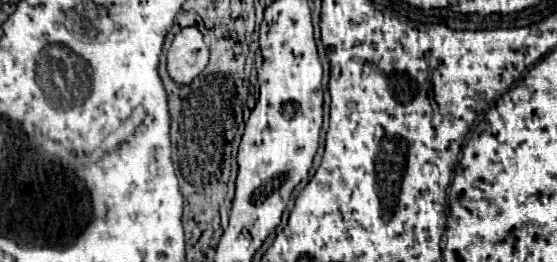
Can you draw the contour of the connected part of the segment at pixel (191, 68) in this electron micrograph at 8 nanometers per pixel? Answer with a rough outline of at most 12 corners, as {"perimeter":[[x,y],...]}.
{"perimeter":[[182,28],[166,68],[188,86],[208,64],[198,28]]}

